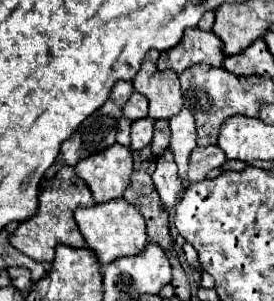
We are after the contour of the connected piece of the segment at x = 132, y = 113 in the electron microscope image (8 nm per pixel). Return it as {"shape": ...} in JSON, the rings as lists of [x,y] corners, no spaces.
{"shape":[[[133,93],[129,97],[129,101],[123,105],[123,117],[131,119],[131,121],[147,117],[147,97],[141,93]]]}

